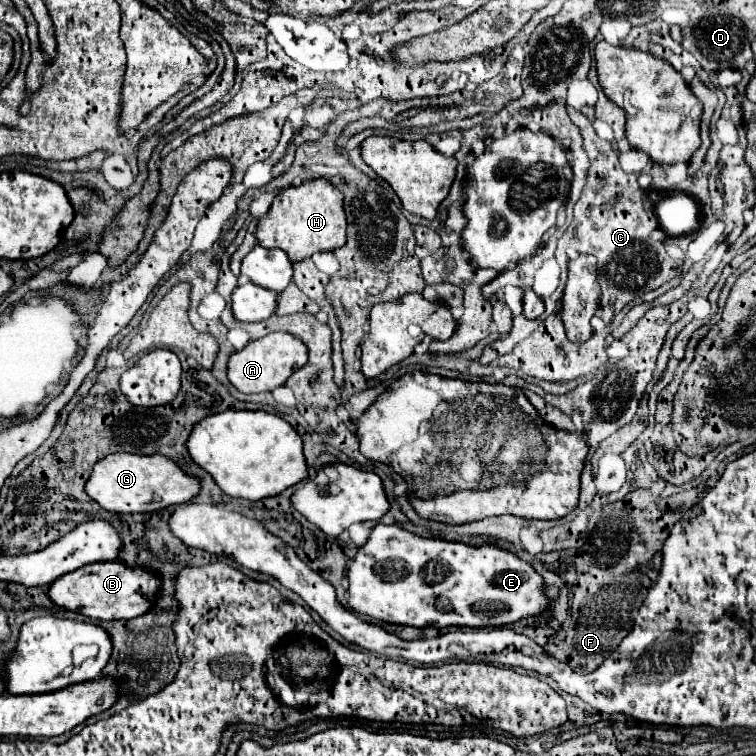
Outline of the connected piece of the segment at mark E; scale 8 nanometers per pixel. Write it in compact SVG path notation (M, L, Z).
M378 523L372 529L370 539L364 547L354 555L354 563L348 567L350 579L350 607L368 615L376 621L398 623L410 627L468 627L468 629L494 629L506 627L520 619L536 617L546 611L552 611L554 601L544 593L544 579L536 573L536 569L494 543L484 543L480 547L444 541L444 539L428 539L416 533L410 533L402 527L382 525Z

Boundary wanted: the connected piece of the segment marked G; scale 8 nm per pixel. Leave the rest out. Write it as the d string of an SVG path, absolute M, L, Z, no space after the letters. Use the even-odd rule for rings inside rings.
M114 453L94 465L86 483L86 493L106 511L112 513L156 513L172 505L192 501L200 493L200 479L180 469L174 459L166 455L136 455Z

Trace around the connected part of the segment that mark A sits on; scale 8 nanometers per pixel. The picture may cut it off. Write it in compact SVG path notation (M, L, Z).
M270 333L250 341L242 351L234 351L228 361L228 379L242 393L264 393L284 385L288 377L308 363L308 347L290 333Z

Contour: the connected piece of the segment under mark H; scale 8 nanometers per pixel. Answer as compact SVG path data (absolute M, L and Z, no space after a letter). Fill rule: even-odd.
M310 179L278 193L270 211L258 219L256 239L262 247L282 249L290 261L302 261L318 251L334 251L346 243L344 195L326 179Z

